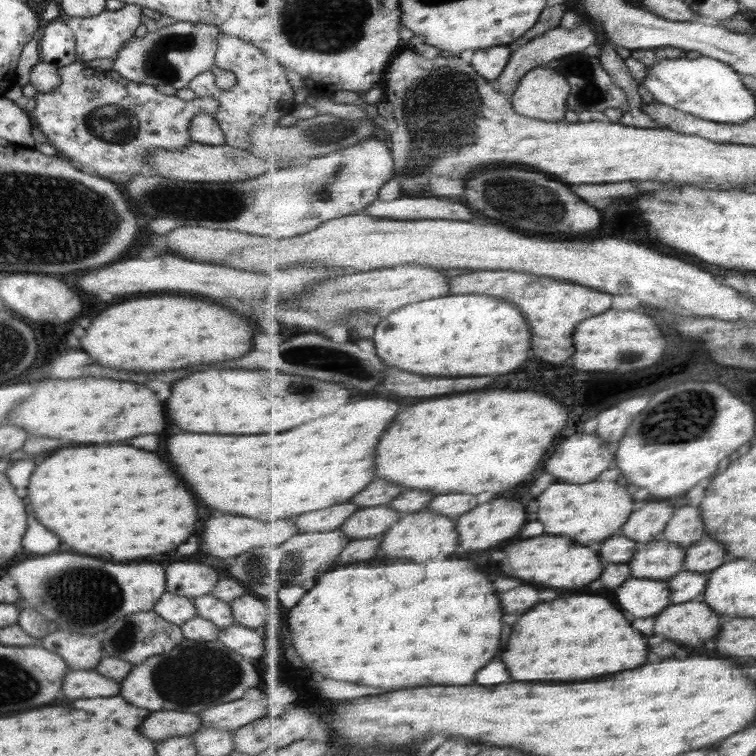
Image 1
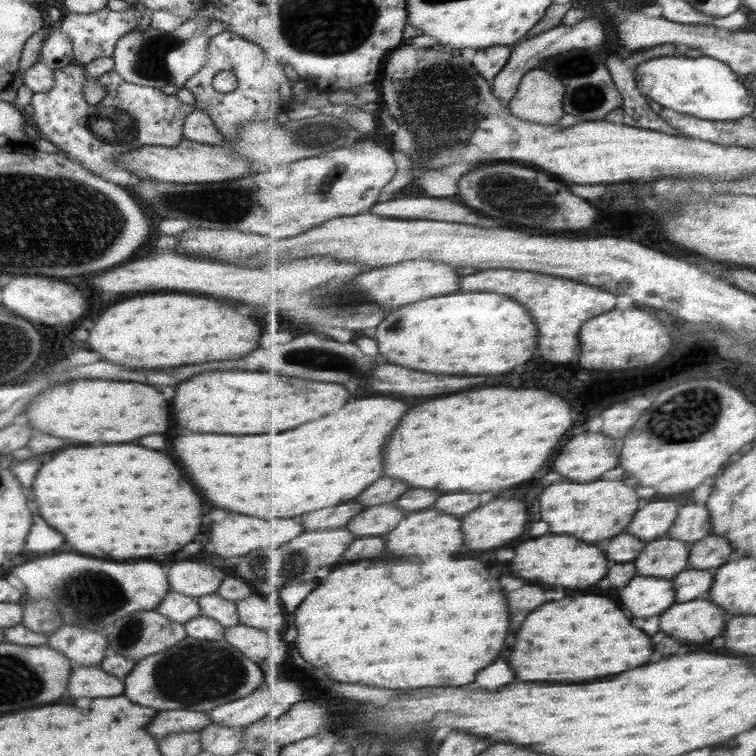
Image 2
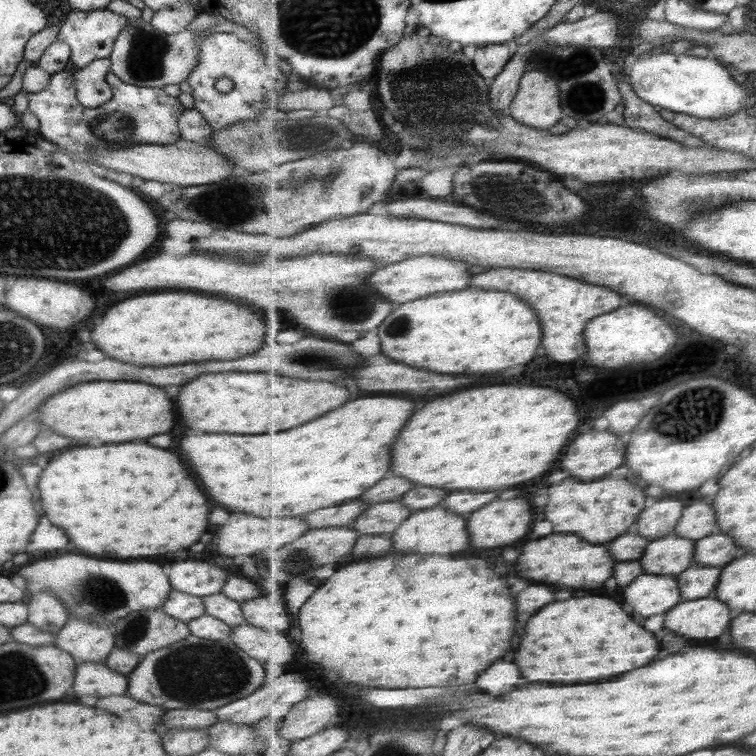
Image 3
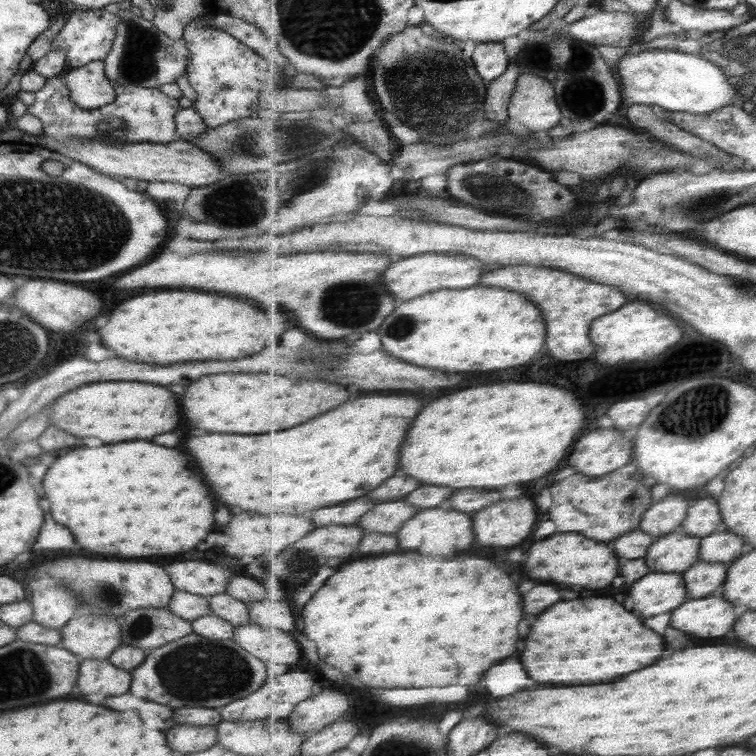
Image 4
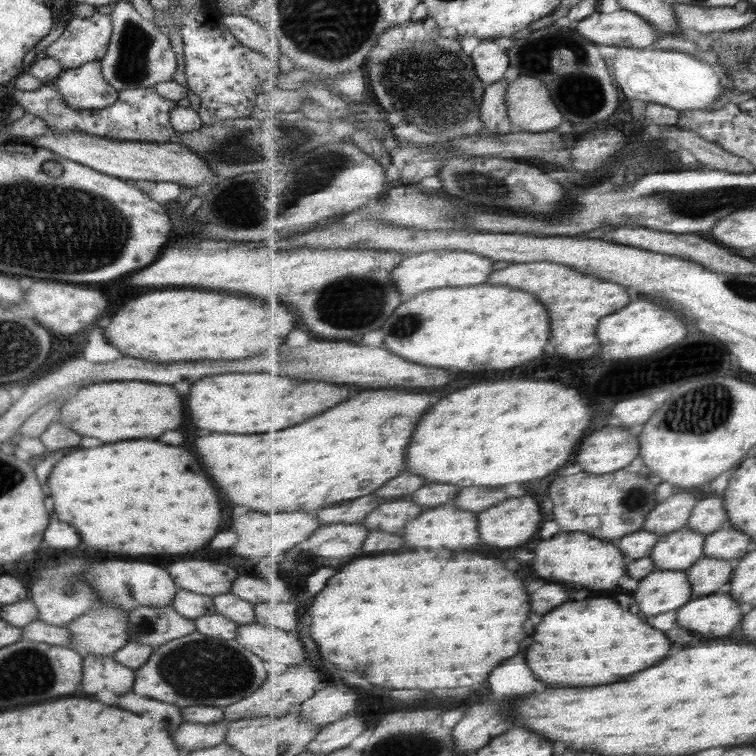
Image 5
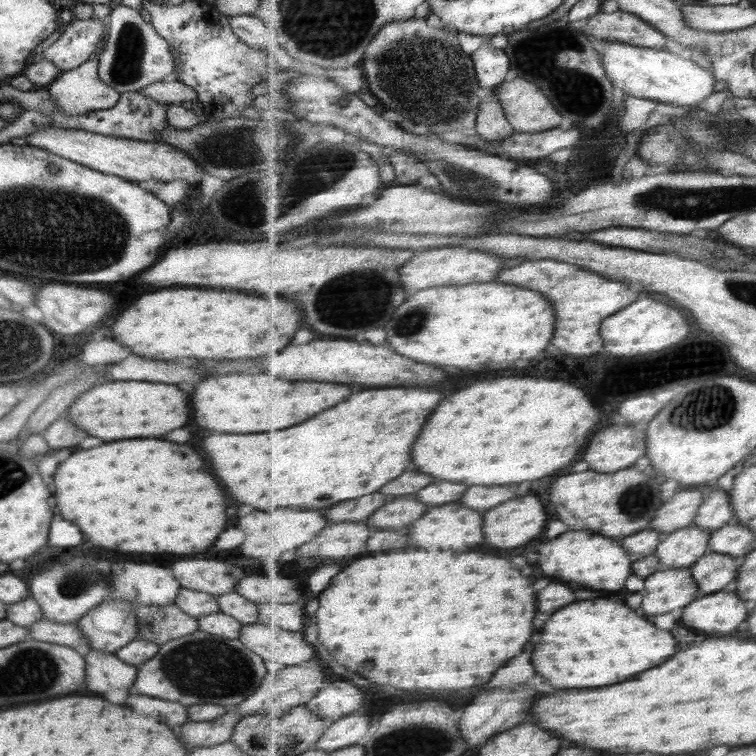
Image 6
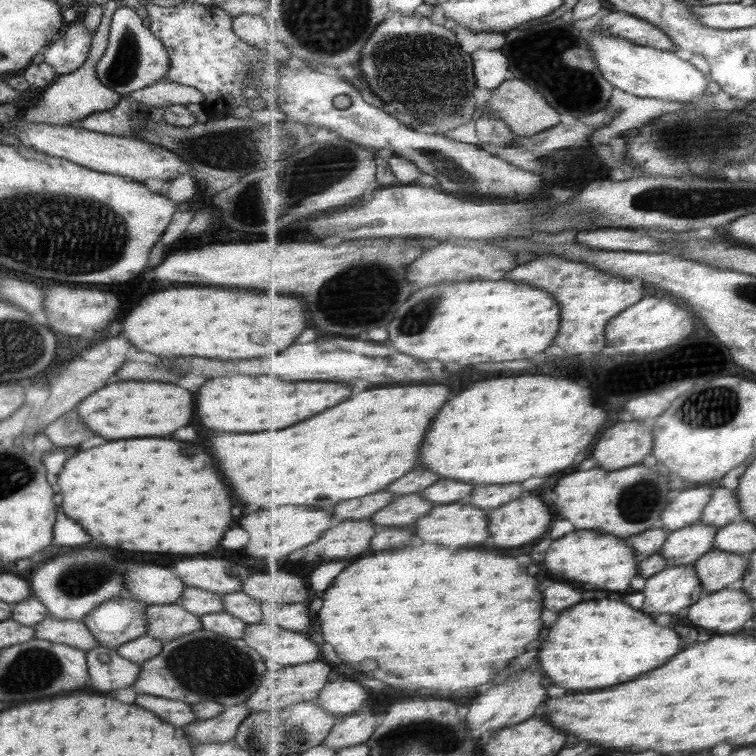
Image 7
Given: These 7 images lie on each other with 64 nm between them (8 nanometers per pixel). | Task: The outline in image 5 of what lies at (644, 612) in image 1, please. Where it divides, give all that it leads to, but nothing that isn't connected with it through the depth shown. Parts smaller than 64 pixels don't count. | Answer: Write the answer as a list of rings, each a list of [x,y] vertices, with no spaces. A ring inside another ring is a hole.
[[[687,571],[653,572],[641,582],[635,598],[647,616],[657,616],[683,608],[693,598],[693,588]]]

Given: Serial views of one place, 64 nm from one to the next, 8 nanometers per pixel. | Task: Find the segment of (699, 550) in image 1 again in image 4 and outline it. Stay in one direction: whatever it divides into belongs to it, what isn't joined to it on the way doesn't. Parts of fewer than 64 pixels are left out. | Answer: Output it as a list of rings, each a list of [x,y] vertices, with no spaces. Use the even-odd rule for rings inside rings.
[[[725,530],[721,533],[715,533],[701,540],[701,552],[699,558],[703,561],[715,563],[731,562],[741,558],[745,552],[749,552],[745,540],[737,534]]]

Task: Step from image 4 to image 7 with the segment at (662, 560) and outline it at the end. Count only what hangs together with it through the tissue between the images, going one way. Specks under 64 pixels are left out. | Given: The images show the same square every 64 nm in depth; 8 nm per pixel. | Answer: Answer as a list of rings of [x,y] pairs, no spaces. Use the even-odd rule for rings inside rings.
[[[700,520],[694,525],[670,531],[660,552],[671,567],[695,565],[703,555],[714,548],[719,529]]]

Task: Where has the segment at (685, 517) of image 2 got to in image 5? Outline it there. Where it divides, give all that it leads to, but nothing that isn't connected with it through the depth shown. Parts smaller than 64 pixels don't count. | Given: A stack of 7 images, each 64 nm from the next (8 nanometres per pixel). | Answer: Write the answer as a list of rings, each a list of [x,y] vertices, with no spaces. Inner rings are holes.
[[[711,494],[702,498],[695,506],[693,515],[687,526],[693,531],[709,536],[729,525],[729,515],[725,508],[725,501],[720,494]]]

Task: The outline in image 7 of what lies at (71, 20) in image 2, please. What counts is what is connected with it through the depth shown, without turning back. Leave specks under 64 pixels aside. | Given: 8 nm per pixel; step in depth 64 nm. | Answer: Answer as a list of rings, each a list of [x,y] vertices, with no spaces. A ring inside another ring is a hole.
[[[81,18],[67,24],[61,38],[45,48],[43,63],[51,66],[56,75],[73,72],[87,59],[92,34],[83,29]]]

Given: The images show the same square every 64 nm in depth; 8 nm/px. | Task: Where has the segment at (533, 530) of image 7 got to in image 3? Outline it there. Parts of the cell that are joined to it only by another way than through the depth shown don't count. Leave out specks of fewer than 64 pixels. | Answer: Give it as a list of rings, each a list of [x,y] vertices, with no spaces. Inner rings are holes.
[[[523,498],[495,500],[471,516],[471,540],[477,548],[511,546],[531,532],[533,510]]]

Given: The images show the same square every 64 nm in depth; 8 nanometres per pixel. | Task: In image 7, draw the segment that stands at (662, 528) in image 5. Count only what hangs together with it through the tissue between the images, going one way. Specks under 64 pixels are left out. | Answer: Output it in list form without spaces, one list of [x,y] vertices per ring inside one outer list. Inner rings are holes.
[[[694,487],[681,491],[662,512],[663,528],[676,531],[699,522],[711,502],[713,489]]]

